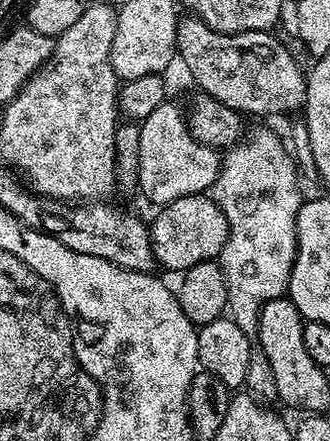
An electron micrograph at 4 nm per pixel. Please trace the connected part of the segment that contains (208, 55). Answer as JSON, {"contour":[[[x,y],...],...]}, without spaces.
{"contour":[[[195,17],[181,18],[176,25],[176,49],[178,52],[179,62],[184,62],[184,67],[188,71],[192,71],[192,79],[197,84],[199,90],[205,91],[210,97],[214,97],[218,101],[222,101],[222,105],[230,105],[230,109],[239,111],[245,117],[251,115],[280,115],[283,111],[299,112],[304,105],[304,94],[306,93],[306,75],[296,65],[295,59],[291,53],[275,39],[275,34],[272,31],[235,31],[233,35],[224,35],[220,31],[210,29],[210,25],[206,25],[202,20]]]}

